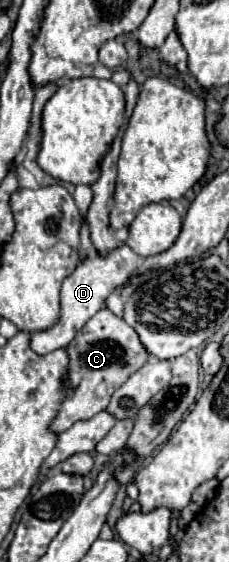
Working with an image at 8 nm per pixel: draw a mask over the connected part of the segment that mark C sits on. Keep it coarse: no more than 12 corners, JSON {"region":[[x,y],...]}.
{"region":[[97,312],[67,346],[61,434],[105,410],[149,360],[135,330]]}

